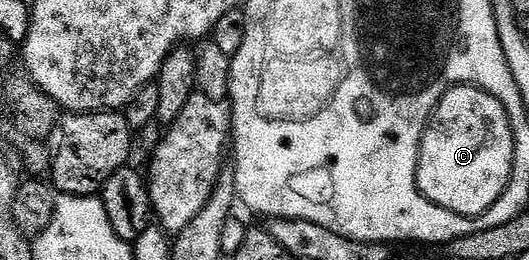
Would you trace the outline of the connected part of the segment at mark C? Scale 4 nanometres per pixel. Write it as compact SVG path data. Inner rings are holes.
M444 84L418 136L416 183L421 183L423 191L442 212L474 218L483 215L503 195L511 179L512 166L513 136L503 103L476 85ZM461 117L469 117L469 128L445 129L445 125L461 125Z

